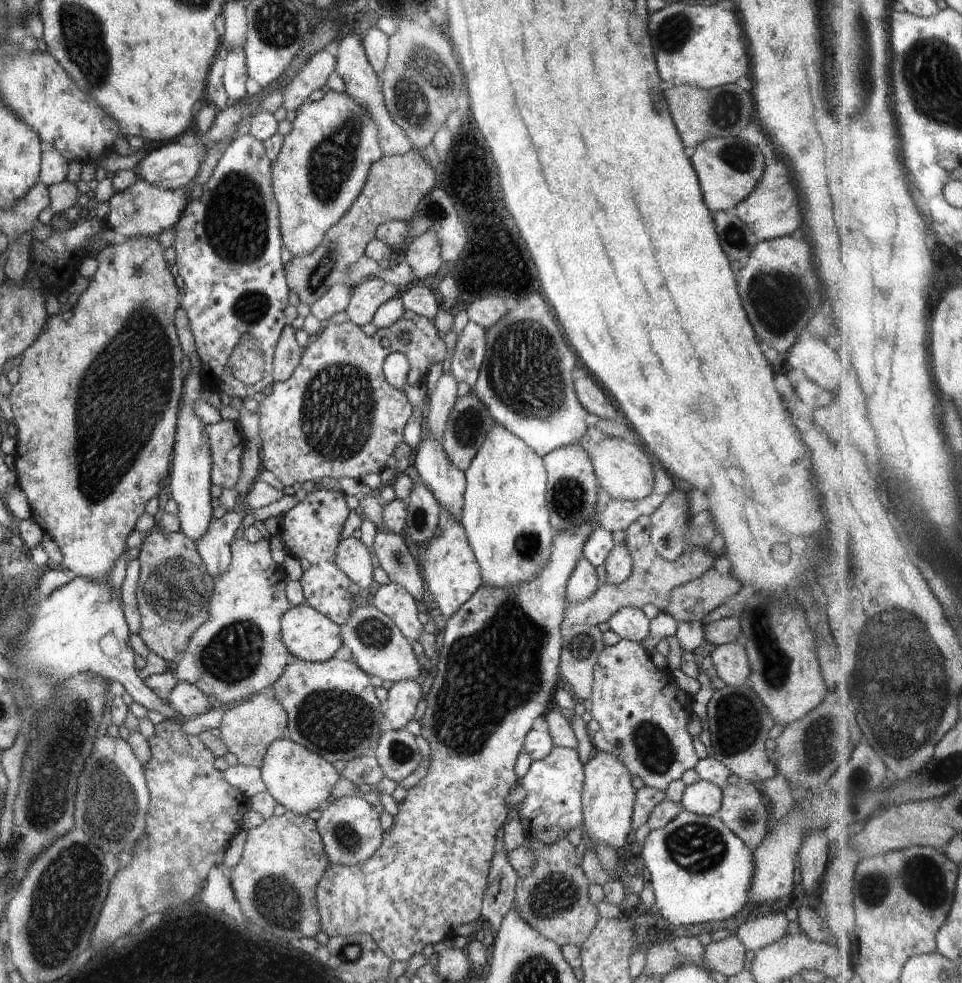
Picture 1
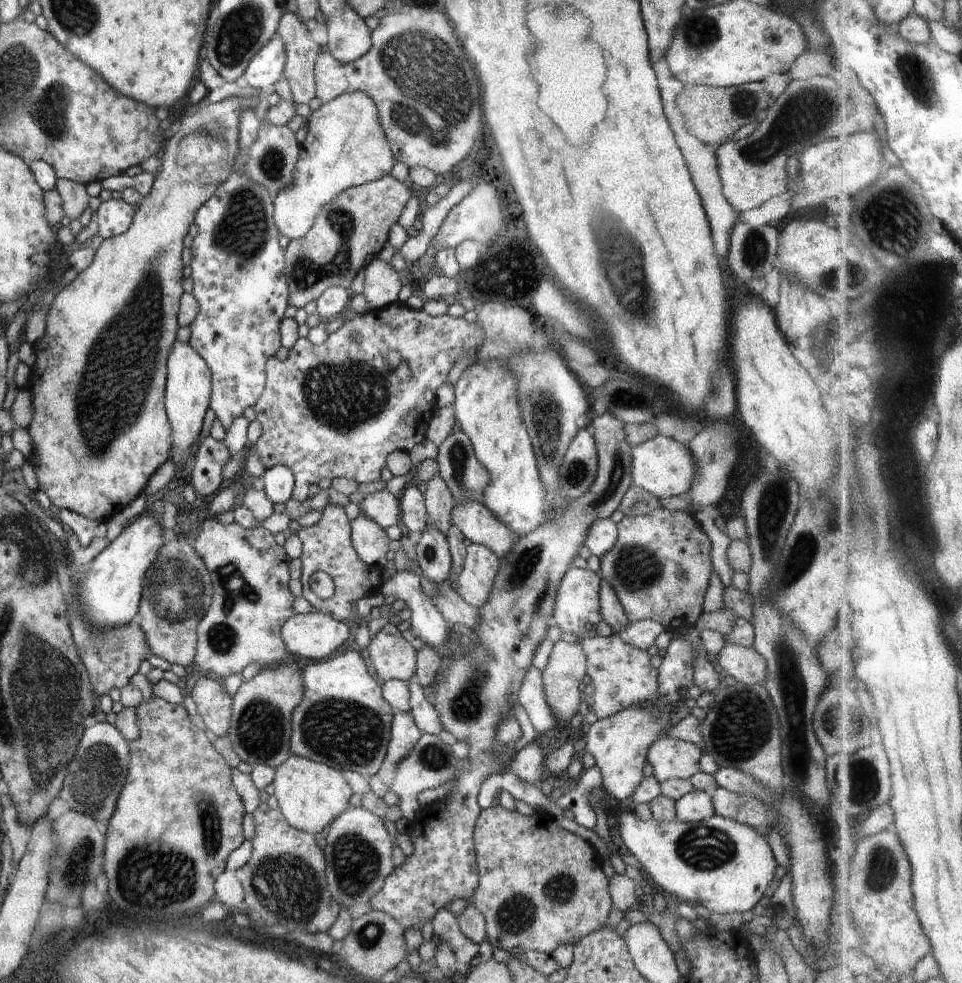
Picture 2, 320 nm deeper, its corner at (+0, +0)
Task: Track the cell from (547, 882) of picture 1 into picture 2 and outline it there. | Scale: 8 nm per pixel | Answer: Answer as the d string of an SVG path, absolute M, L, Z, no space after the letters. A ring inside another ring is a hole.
M494 804L490 808L482 809L473 830L473 841L476 851L476 860L479 874L479 883L472 894L472 902L480 910L485 918L486 940L494 947L502 950L522 948L524 950L535 950L550 954L558 945L575 945L583 936L600 930L606 925L608 914L610 914L612 899L609 893L610 880L602 871L603 860L596 848L575 833L563 829L547 812L537 812L533 815L522 815L518 811L509 811L500 804Z

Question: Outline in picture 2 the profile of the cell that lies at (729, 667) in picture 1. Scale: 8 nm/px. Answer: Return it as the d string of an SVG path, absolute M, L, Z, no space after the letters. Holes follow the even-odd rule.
M726 642L717 656L730 681L745 685L764 684L767 675L766 661L754 648Z

